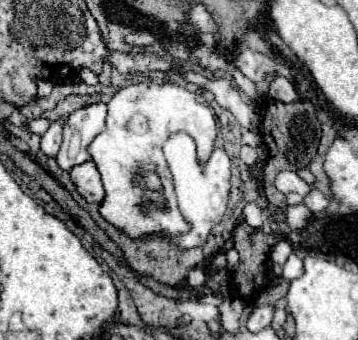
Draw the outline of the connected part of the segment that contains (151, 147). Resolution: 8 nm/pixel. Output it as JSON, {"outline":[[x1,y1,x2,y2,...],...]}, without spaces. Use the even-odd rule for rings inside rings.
{"outline":[[141,82,141,84,131,84,129,88,121,88,111,100,109,100,109,114,107,114,107,122,105,122,105,130,101,134,95,136,95,140,89,144,89,154,101,174,101,182,105,188,105,198,99,204,99,214,117,230,121,230,127,238,131,240,147,240,147,238,177,238,189,232,189,222,185,222,185,218,181,216,177,202,175,202,175,194,171,190,171,174,167,168,167,162,163,158,163,144,167,142,169,136,177,134,177,132,187,132,195,144,197,144,197,156,199,162,205,164,213,152,213,142,217,136,217,124,215,124,215,114,211,112,211,108,203,102,197,100,195,92,189,92,187,88,181,88,177,84,165,82,165,84,149,84,149,82],[143,164,155,164,157,174,161,178,163,190,149,190,147,186,137,182,137,176,141,174,141,166]]}

